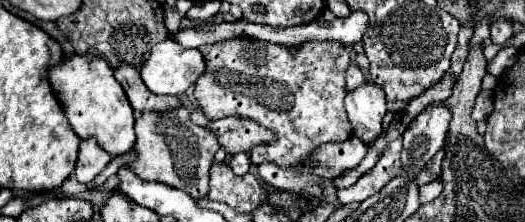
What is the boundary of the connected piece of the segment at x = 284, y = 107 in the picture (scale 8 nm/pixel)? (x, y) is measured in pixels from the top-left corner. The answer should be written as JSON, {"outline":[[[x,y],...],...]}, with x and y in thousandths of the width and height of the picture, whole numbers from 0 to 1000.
{"outline":[[[448,176],[444,194],[413,194],[379,212],[390,257],[394,311],[371,383],[371,446],[383,473],[387,509],[398,536],[421,536],[432,518],[459,518],[493,545],[497,563],[520,581],[528,599],[528,635],[516,653],[490,653],[478,671],[478,725],[493,734],[524,734],[539,770],[573,788],[585,761],[585,725],[615,644],[650,644],[669,617],[665,536],[653,482],[653,446],[661,428],[657,392],[657,320],[665,302],[665,230],[650,212],[650,194],[581,194],[562,248],[535,212],[512,203],[478,176]]]}

